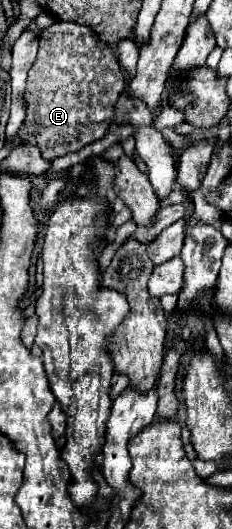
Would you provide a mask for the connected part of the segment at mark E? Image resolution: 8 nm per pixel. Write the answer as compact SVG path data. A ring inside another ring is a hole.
M54 22L42 32L38 58L28 72L24 92L28 110L26 124L22 126L24 142L38 146L44 160L78 152L108 132L114 120L114 106L124 88L118 58L108 44L100 42L86 26ZM34 114L38 114L38 118L34 118Z

